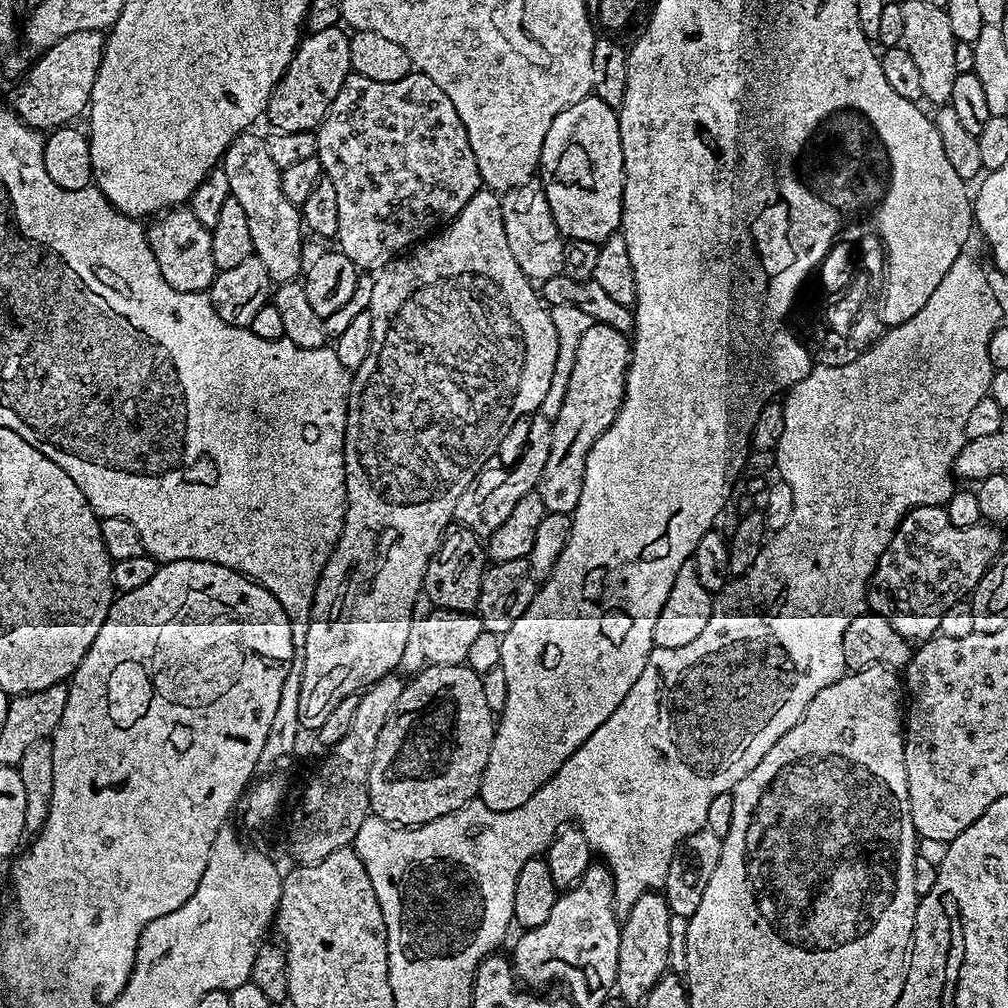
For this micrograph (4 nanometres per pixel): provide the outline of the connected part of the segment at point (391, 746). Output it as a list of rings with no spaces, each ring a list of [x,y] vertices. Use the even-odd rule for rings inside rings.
[[[467,663],[428,664],[412,684],[405,685],[398,711],[380,732],[374,766],[370,766],[368,803],[379,819],[397,826],[429,824],[431,820],[451,817],[453,812],[477,799],[498,723],[497,713],[492,713],[492,704],[484,689],[484,680],[485,677]]]

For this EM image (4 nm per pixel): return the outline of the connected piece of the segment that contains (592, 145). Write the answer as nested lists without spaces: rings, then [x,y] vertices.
[[[591,94],[558,112],[549,120],[538,172],[562,237],[603,242],[621,231],[624,155],[617,109]]]

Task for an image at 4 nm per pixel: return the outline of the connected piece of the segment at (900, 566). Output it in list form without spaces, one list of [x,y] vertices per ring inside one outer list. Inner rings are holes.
[[[941,505],[913,508],[912,511],[905,516],[903,523],[901,523],[897,529],[896,535],[893,536],[891,542],[888,544],[888,551],[883,553],[879,563],[876,565],[876,571],[873,572],[873,577],[870,581],[870,591],[866,596],[869,609],[873,613],[878,613],[887,618],[889,622],[891,622],[891,626],[909,641],[923,642],[927,639],[931,639],[940,629],[940,616],[944,614],[950,606],[956,605],[958,601],[969,597],[972,592],[975,591],[978,582],[981,581],[981,578],[988,572],[993,561],[999,556],[1004,545],[1002,545],[1002,534],[997,528],[999,528],[997,525],[990,522],[979,522],[974,526],[967,527],[956,526],[950,520],[947,509]]]

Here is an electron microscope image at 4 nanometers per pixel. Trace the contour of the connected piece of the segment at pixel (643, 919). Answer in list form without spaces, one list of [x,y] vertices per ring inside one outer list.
[[[659,891],[642,894],[627,909],[620,925],[620,945],[618,946],[618,974],[615,991],[625,1005],[636,1006],[644,1000],[650,990],[669,971],[668,959],[672,956],[672,923],[674,917],[668,902]]]

